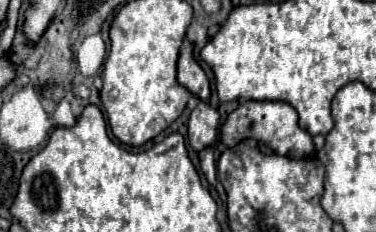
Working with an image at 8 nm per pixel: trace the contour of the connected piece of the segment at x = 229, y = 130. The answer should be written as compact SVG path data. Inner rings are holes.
M258 100L242 102L232 114L228 114L226 122L220 126L218 138L224 148L234 148L242 140L256 140L272 148L276 154L288 158L308 158L314 154L312 136L298 126L298 114L288 102L258 102Z

